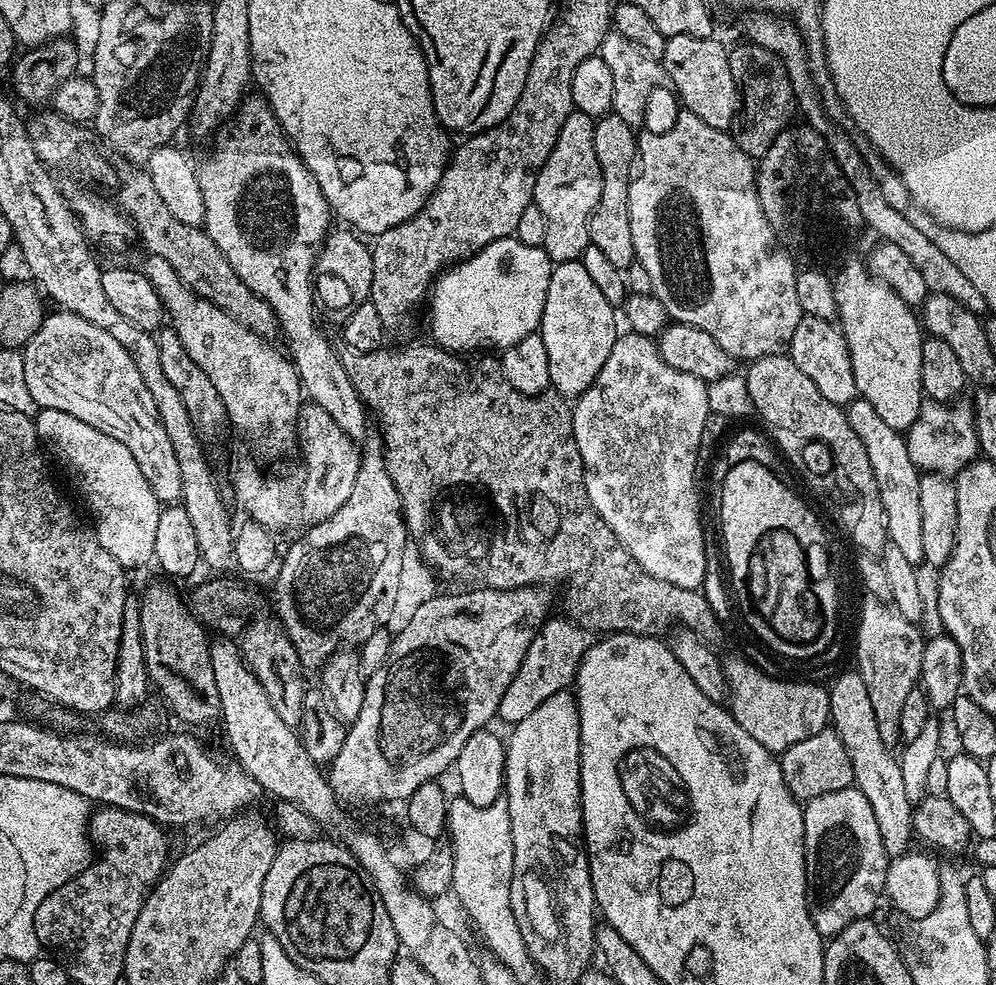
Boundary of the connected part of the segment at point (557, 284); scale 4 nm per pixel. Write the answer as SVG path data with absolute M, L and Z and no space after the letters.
M571 260L553 267L538 331L542 342L546 342L550 385L559 395L579 398L598 378L610 350L614 350L616 316L618 320L617 309L598 291L583 262Z

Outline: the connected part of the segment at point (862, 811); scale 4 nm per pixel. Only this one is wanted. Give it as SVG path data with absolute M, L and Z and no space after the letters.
M843 788L842 790L834 790L830 793L822 793L815 796L812 800L807 801L803 805L804 810L804 865L806 866L806 882L808 883L806 892L809 897L814 898L814 904L820 908L824 908L818 912L819 930L821 937L831 938L837 936L851 920L868 918L873 915L872 911L876 908L876 895L885 891L888 883L888 865L890 858L886 854L886 850L882 846L882 834L878 834L878 822L874 819L874 810L870 810L870 802L866 802L866 794L862 794L857 788Z

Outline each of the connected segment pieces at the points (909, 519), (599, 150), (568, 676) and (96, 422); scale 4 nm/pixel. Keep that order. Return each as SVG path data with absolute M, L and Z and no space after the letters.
M857 398L847 405L848 421L854 426L854 434L862 438L862 446L866 446L866 454L870 457L870 466L874 466L874 478L878 478L878 494L882 498L882 506L886 510L886 526L891 547L897 548L913 566L925 563L922 552L922 506L918 499L920 489L920 469L910 462L908 441L897 429L886 426L886 422L862 398Z
M609 114L595 121L594 154L598 154L598 166L602 170L602 198L596 211L588 217L588 239L598 246L606 259L614 266L627 270L636 260L634 238L630 234L630 188L634 179L634 165L638 160L638 136L633 125L620 116Z
M551 617L545 621L534 639L531 640L524 655L518 674L511 680L510 686L499 703L497 717L514 725L530 715L548 696L567 689L575 681L575 669L583 661L584 655L594 643L593 633L577 621L570 622L564 618Z
M52 311L22 348L26 385L37 409L66 410L66 414L90 422L102 434L118 438L134 454L138 470L146 474L146 482L150 482L160 501L179 501L182 478L178 474L178 458L174 458L174 446L170 446L158 406L154 406L154 398L150 398L146 382L142 382L138 366L134 366L134 358L106 330L94 326L94 322L86 322L86 318L73 312Z

